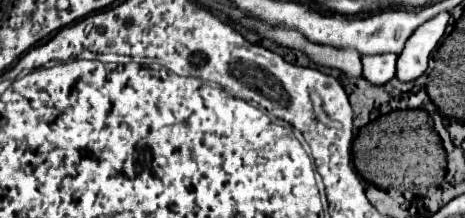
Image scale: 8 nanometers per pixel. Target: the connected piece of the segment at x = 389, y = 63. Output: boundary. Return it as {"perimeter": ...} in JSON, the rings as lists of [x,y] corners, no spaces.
{"perimeter":[[[374,54],[362,56],[362,76],[372,84],[386,84],[396,74],[396,54]]]}

